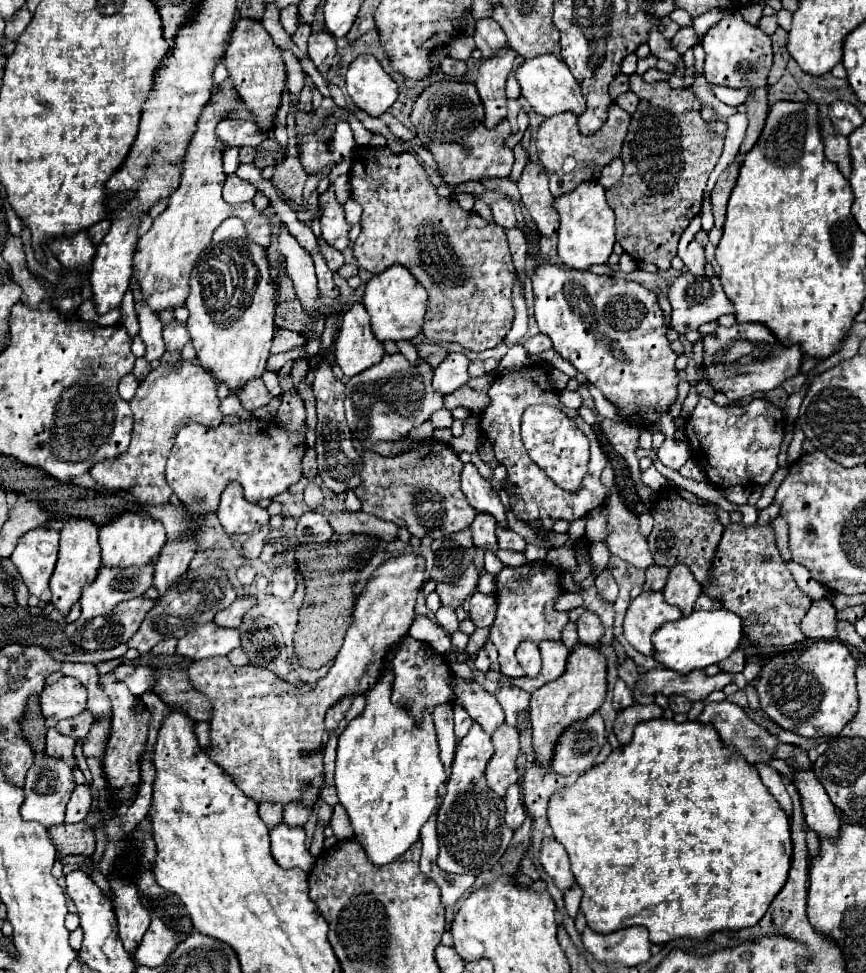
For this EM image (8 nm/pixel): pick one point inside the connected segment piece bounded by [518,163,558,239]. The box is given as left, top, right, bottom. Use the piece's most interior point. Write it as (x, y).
(533, 185)

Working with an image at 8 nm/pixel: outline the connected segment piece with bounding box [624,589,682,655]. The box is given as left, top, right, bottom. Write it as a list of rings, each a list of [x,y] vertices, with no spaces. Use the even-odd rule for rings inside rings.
[[[646,589],[636,599],[632,599],[628,607],[628,613],[624,617],[624,637],[642,655],[652,655],[652,635],[664,623],[678,619],[682,619],[682,613],[676,607],[668,605],[662,593]]]

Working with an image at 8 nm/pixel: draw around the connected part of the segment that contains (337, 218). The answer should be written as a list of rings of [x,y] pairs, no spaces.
[[[330,187],[326,193],[320,195],[320,203],[324,205],[324,211],[320,217],[322,237],[328,241],[328,245],[342,251],[348,245],[350,225],[344,221],[344,207],[338,205],[334,197],[334,187]]]

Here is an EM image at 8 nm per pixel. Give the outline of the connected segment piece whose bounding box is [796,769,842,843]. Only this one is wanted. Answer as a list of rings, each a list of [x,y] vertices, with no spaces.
[[[800,769],[796,771],[798,771],[796,787],[802,795],[808,827],[820,839],[828,839],[836,843],[840,839],[840,825],[842,825],[842,817],[838,809],[832,805],[830,797],[826,795],[824,787],[820,785],[820,781],[812,771],[800,771]]]

